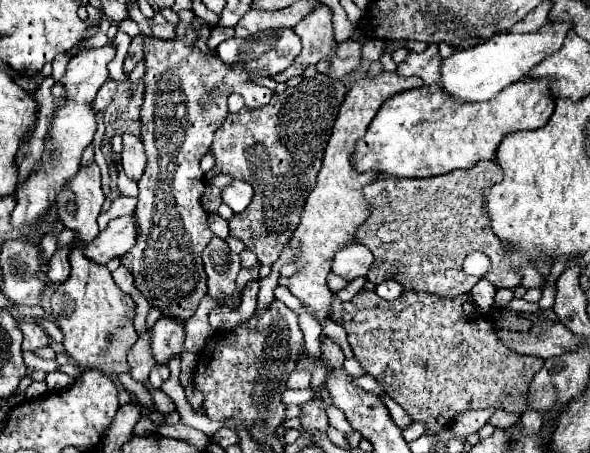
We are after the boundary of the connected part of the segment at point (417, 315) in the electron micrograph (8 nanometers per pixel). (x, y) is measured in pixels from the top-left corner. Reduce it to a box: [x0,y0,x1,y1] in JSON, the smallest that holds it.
[343,291,543,437]

